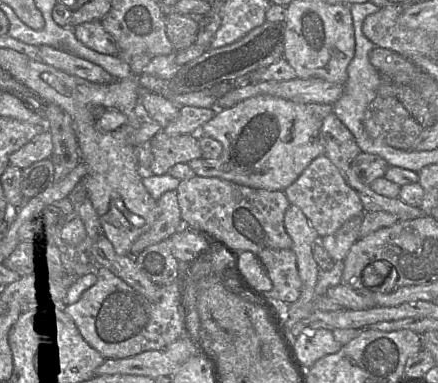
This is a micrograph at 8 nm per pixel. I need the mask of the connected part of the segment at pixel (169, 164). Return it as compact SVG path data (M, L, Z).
M162 131L148 144L153 154L149 171L155 175L163 175L178 163L188 163L202 158L202 151L196 135L183 134L168 136Z

